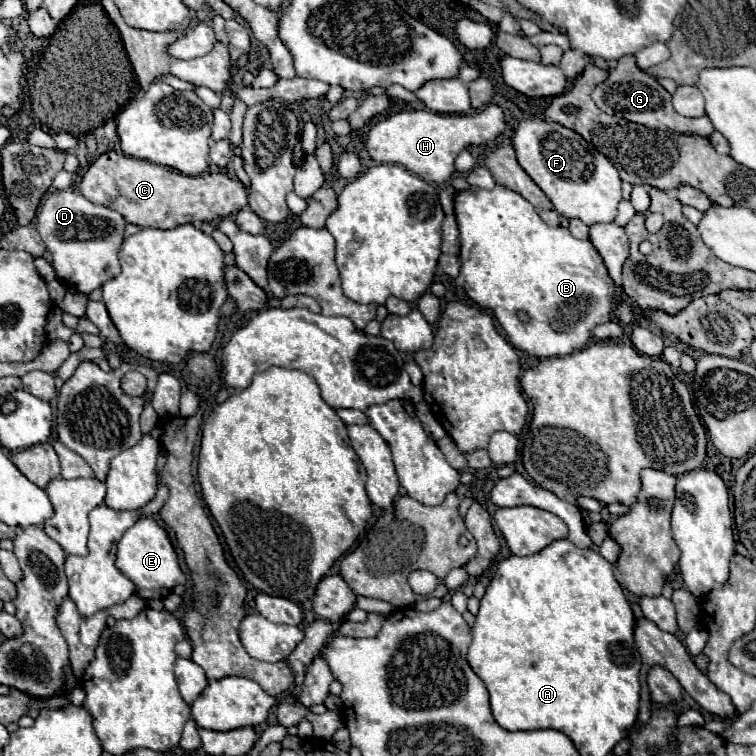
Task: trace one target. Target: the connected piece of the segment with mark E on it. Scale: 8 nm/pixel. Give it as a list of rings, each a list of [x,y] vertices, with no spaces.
[[[150,516],[138,518],[136,524],[124,532],[124,536],[118,542],[116,566],[134,582],[136,596],[144,600],[148,598],[162,600],[172,592],[174,586],[188,582],[188,574],[180,566],[180,558],[168,532]]]

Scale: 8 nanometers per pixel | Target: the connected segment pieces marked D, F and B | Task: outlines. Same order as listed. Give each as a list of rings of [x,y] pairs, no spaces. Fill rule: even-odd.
[[[72,190],[50,192],[36,218],[36,228],[52,254],[52,266],[66,288],[90,294],[120,272],[118,248],[124,240],[124,218],[108,208],[86,200],[82,194]]]
[[[522,120],[514,132],[512,146],[520,166],[562,216],[580,218],[588,226],[614,222],[622,200],[618,170],[578,132],[550,120]]]
[[[498,184],[492,190],[476,188],[470,192],[458,192],[454,198],[454,210],[460,228],[462,262],[456,284],[462,286],[480,308],[494,314],[514,348],[538,358],[566,356],[590,342],[590,330],[596,324],[610,320],[614,284],[590,240],[574,238],[564,226],[546,226],[530,202],[518,192]],[[518,310],[528,312],[530,322],[520,322],[516,316]]]

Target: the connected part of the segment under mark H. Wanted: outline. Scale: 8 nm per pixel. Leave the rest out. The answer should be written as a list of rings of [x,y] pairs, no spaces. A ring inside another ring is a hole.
[[[488,104],[478,114],[438,114],[432,110],[406,110],[376,122],[366,140],[370,158],[386,164],[400,164],[406,170],[454,170],[456,156],[470,148],[496,140],[506,130],[504,110]]]

